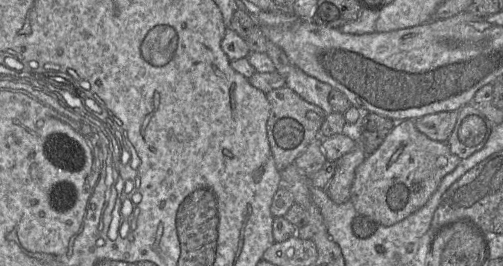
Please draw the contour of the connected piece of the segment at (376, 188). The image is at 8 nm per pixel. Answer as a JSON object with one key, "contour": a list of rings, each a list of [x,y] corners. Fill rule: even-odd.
{"contour":[[[403,120],[396,122],[394,127],[385,137],[380,146],[373,153],[367,154],[364,161],[356,168],[354,181],[350,191],[349,201],[353,204],[355,210],[359,215],[363,215],[370,218],[377,225],[391,226],[403,220],[410,214],[416,212],[418,209],[420,209],[428,201],[428,199],[435,193],[443,177],[448,173],[452,172],[460,163],[460,161],[461,161],[460,157],[458,157],[457,155],[453,154],[450,151],[450,148],[446,141],[436,141],[430,139],[428,136],[421,133],[415,127],[413,120]]]}

